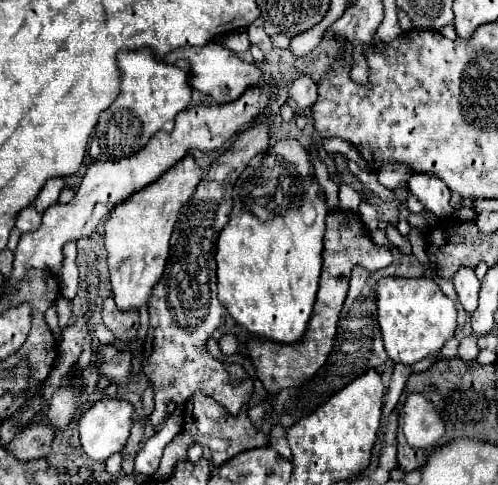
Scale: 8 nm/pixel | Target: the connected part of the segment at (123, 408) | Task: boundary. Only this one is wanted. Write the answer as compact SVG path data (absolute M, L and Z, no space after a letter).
M101 398L97 400L79 420L79 438L85 454L95 462L105 462L111 454L121 452L125 446L131 426L135 424L135 406L127 400L115 400L115 398Z

